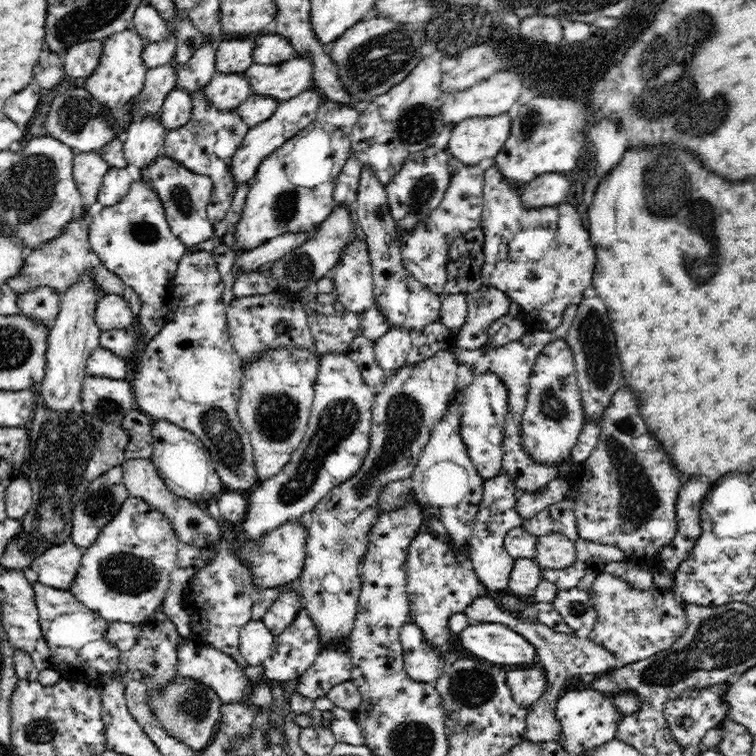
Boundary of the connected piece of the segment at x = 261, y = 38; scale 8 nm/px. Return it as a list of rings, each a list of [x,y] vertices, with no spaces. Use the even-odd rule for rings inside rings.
[[[265,31],[253,37],[252,40],[253,63],[280,64],[298,56],[292,48],[292,43],[282,35]]]

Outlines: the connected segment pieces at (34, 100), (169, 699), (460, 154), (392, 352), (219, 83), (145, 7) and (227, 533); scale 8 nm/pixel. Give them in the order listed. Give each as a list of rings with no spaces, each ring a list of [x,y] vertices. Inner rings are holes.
[[[32,83],[28,88],[10,95],[8,100],[5,100],[2,116],[26,127],[40,104],[40,89],[37,83]]]
[[[174,680],[170,686],[162,685],[162,690],[154,690],[150,698],[150,708],[154,710],[154,719],[164,728],[168,736],[174,736],[196,752],[203,752],[215,738],[223,718],[223,701],[218,692],[210,685],[195,680]]]
[[[507,112],[494,116],[470,117],[451,128],[447,144],[450,154],[465,166],[488,163],[500,152],[510,132]]]
[[[389,327],[384,336],[375,339],[374,358],[387,378],[406,365],[411,340],[411,331],[392,327]]]
[[[216,71],[203,89],[204,98],[209,102],[209,106],[220,111],[236,110],[251,94],[244,73],[220,74],[220,71]]]
[[[148,2],[142,3],[134,11],[132,24],[147,43],[160,42],[170,34],[167,22]]]
[[[210,499],[204,504],[207,514],[220,523],[219,540],[233,548],[233,554],[244,566],[248,566],[254,588],[280,587],[286,583],[298,582],[305,563],[305,543],[308,530],[300,522],[291,520],[281,524],[278,528],[264,533],[260,537],[248,537],[246,533],[235,532],[234,527],[224,521],[217,508],[217,502]]]

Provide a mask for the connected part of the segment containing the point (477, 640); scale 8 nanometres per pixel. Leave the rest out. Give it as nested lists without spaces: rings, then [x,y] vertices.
[[[473,623],[457,634],[458,646],[465,655],[493,665],[533,664],[539,661],[535,645],[502,623]]]

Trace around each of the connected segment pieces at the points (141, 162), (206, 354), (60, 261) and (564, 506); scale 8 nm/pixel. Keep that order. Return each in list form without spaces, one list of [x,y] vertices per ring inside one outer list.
[[[146,115],[132,120],[130,127],[123,136],[123,151],[127,164],[139,170],[151,165],[158,155],[164,154],[167,130],[160,121],[160,115]]]
[[[188,251],[180,260],[175,275],[173,292],[176,300],[171,319],[144,348],[132,388],[138,409],[155,419],[170,421],[190,431],[200,439],[210,453],[214,468],[227,490],[248,494],[260,480],[255,469],[255,455],[250,434],[242,426],[237,406],[239,403],[242,360],[236,354],[227,329],[227,305],[222,301],[225,284],[211,252]]]
[[[79,209],[71,222],[65,225],[64,232],[58,239],[54,239],[36,250],[31,250],[31,254],[25,258],[25,266],[22,268],[20,275],[8,280],[6,287],[10,291],[20,294],[28,292],[31,288],[34,290],[36,287],[48,286],[53,288],[60,298],[63,298],[68,291],[68,284],[72,284],[72,280],[76,280],[76,276],[82,276],[86,270],[89,270],[93,276],[96,276],[97,282],[99,282],[98,285],[102,287],[103,292],[117,294],[117,296],[124,298],[129,303],[134,317],[139,316],[142,299],[138,297],[138,293],[134,292],[134,289],[130,288],[128,284],[120,281],[116,274],[109,272],[102,265],[99,256],[90,247],[88,223],[91,213],[88,210],[88,214],[81,216],[81,209]]]
[[[570,497],[552,504],[532,518],[524,519],[521,526],[535,537],[548,533],[560,533],[576,541],[579,534],[573,504]]]

